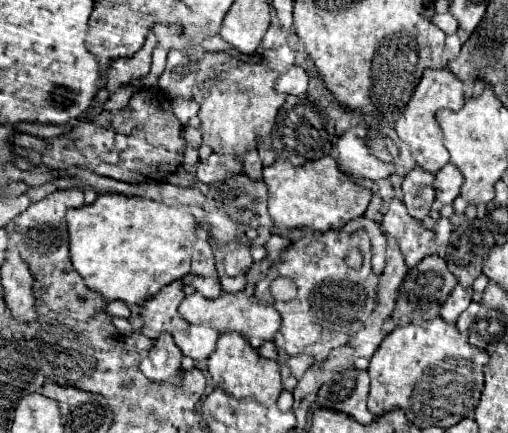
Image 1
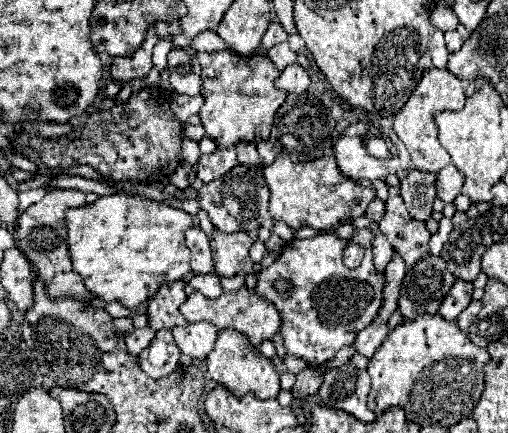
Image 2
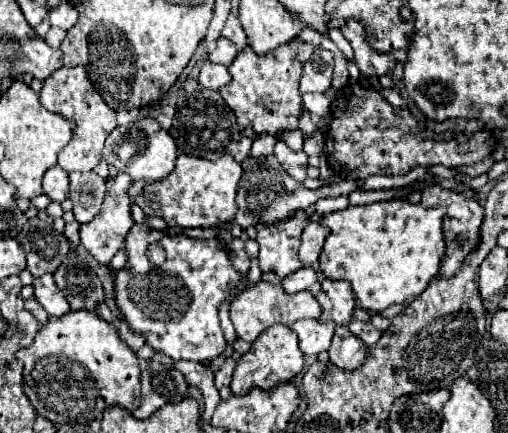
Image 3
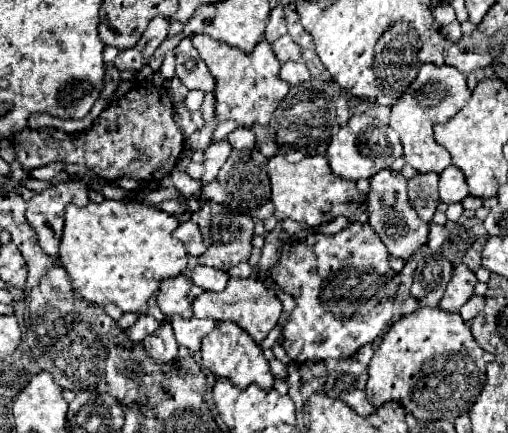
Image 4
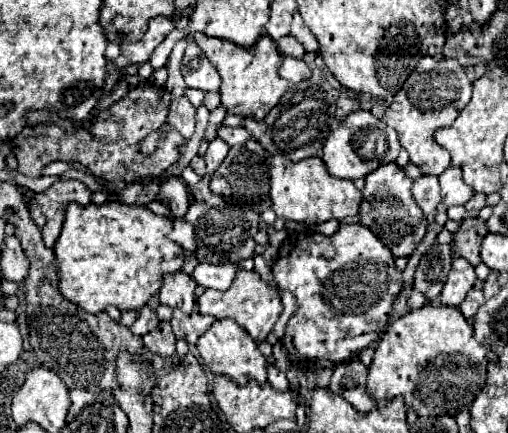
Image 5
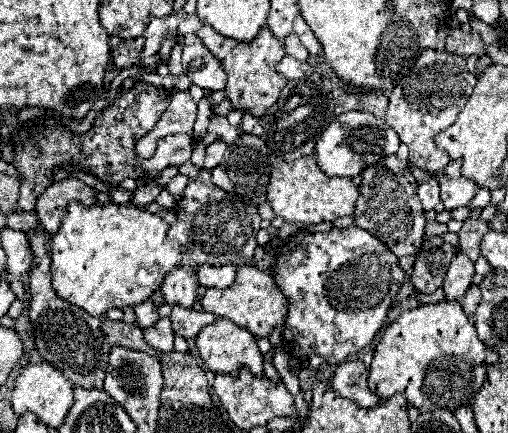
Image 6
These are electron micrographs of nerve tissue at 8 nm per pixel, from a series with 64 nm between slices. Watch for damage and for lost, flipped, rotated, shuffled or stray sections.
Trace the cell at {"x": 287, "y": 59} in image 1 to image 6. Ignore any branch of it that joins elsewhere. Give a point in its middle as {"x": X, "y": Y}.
{"x": 292, "y": 44}

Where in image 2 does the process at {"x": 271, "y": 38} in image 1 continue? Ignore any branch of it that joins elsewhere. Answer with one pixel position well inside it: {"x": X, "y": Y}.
{"x": 276, "y": 34}

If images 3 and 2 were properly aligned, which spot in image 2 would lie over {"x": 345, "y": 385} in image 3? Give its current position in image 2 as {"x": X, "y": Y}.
{"x": 162, "y": 385}

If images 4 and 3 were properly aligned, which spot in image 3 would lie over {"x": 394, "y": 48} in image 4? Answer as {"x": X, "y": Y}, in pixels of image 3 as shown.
{"x": 113, "y": 48}

